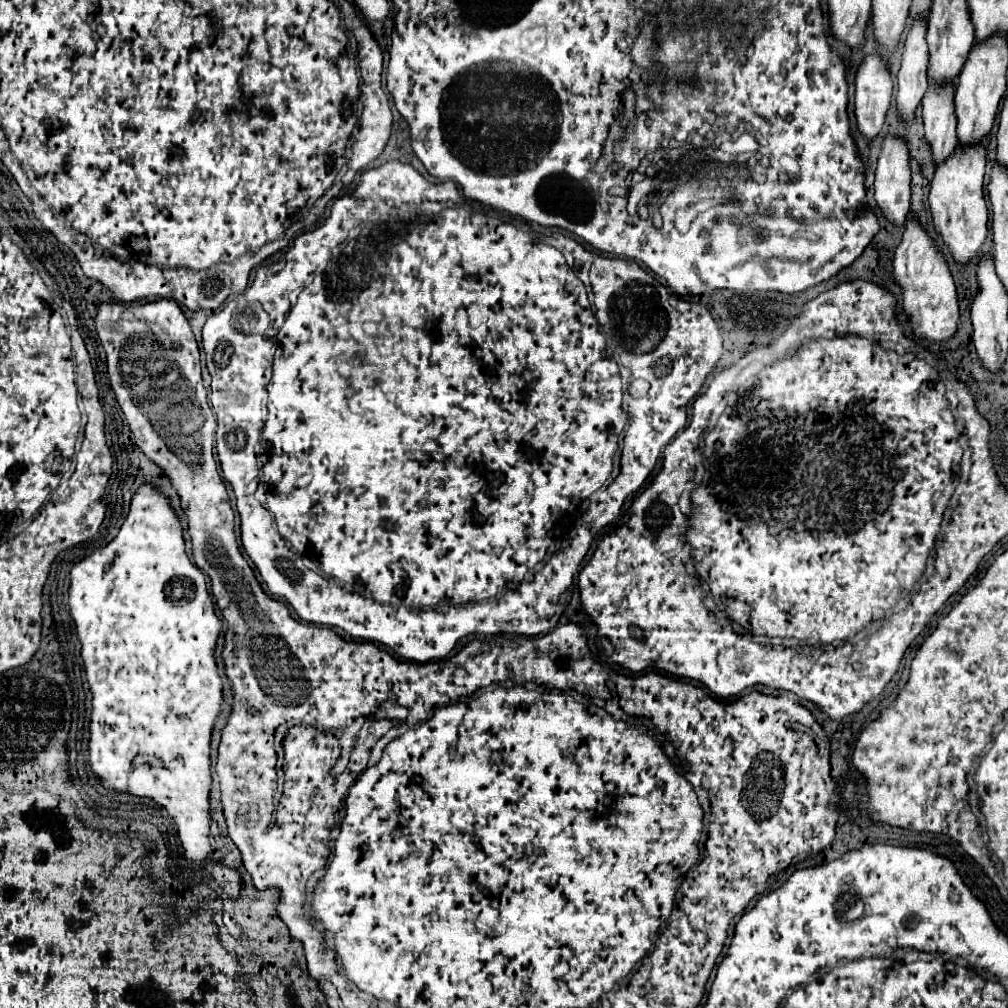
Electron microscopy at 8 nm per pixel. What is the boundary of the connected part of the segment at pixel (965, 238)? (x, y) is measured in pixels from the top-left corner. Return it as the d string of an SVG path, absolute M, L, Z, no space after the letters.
M973 144L971 148L957 146L951 156L947 156L935 170L931 182L929 206L933 212L935 228L943 242L951 248L957 264L967 264L977 258L981 246L987 238L987 206L983 198L983 174L985 174L985 144Z

